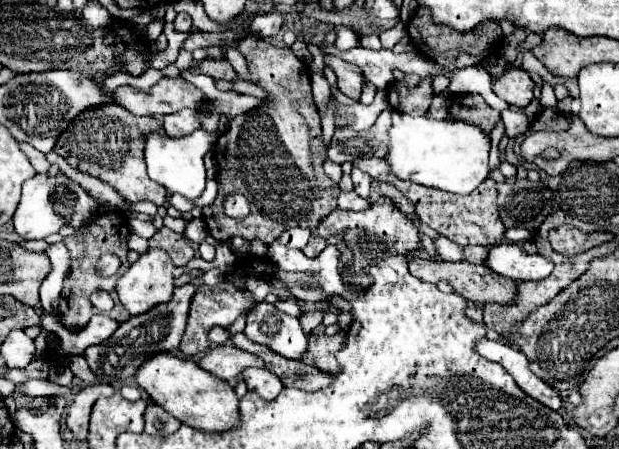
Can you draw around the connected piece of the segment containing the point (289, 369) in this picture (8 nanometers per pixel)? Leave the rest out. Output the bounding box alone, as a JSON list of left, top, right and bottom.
[230,332,334,392]

